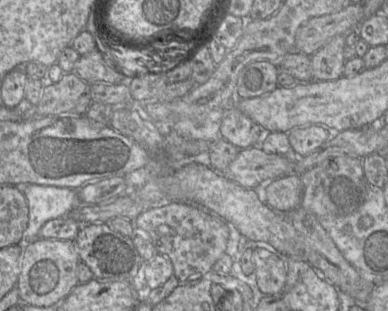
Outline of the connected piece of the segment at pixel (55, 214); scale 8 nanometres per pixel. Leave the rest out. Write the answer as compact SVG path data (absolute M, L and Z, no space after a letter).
M18 184L29 208L29 221L22 236L22 244L38 238L43 225L49 220L67 217L81 204L78 190L37 184Z

